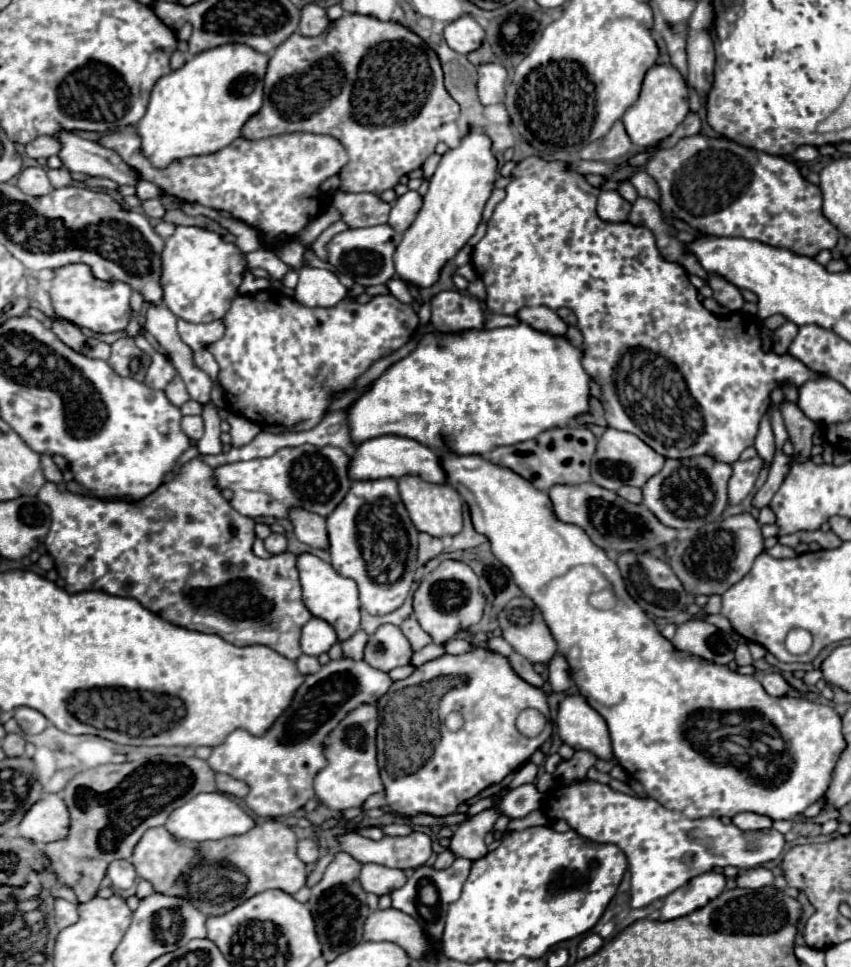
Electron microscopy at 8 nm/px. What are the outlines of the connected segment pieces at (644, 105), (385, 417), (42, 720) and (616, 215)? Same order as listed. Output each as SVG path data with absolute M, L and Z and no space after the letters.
M655 64L645 74L639 100L625 112L623 126L635 146L649 148L661 142L663 138L671 136L675 128L685 120L687 112L689 112L689 102L687 102L687 84L683 76L671 64L661 64L661 66Z
M519 324L513 328L493 328L493 330L465 330L459 334L441 334L441 332L425 332L415 350L409 352L405 358L401 358L399 362L391 364L377 380L373 380L371 388L367 392L363 392L349 408L347 408L347 426L349 426L349 434L353 440L353 446L359 446L365 440L371 438L379 438L385 434L397 434L397 436L405 436L405 438L413 438L429 448L433 448L435 452L449 452L449 454L457 454L457 456L467 456L467 454L489 454L493 448L497 446L507 446L507 444L517 444L523 440L531 440L537 434L541 434L543 430L555 428L555 426L567 426L575 416L587 412L589 408L589 374L583 370L581 366L581 348L575 348L573 344L569 344L567 338L553 338L549 334L537 332L527 324Z
M25 706L15 710L15 720L19 722L25 734L41 734L49 726L49 720L41 712L33 708L25 708Z
M603 190L597 202L597 214L607 222L623 222L631 212L631 204L617 190Z

